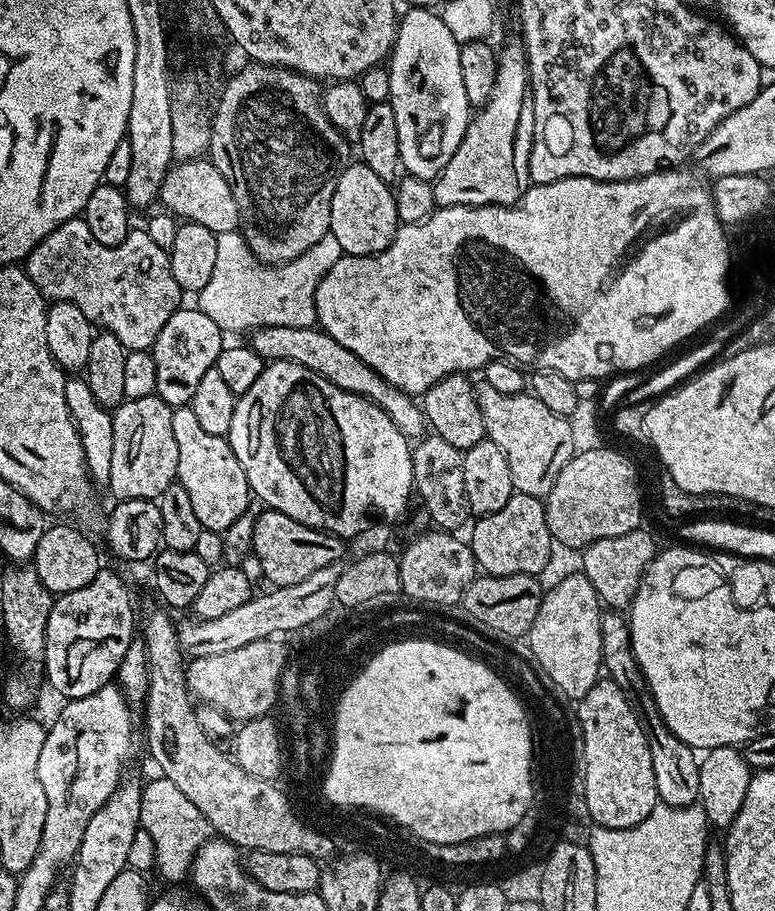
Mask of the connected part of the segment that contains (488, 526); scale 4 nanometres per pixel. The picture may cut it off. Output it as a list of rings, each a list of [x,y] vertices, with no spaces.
[[[513,491],[512,496],[502,506],[502,510],[487,512],[484,516],[475,521],[477,524],[472,528],[470,543],[472,553],[476,559],[479,571],[490,576],[509,576],[510,574],[540,574],[540,571],[548,564],[548,559],[552,556],[554,541],[550,530],[546,526],[546,514],[544,513],[544,501],[539,496],[522,494]]]

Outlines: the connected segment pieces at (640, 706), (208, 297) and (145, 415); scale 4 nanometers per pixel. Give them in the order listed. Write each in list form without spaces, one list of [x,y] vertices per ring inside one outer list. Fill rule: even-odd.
[[[608,610],[600,617],[600,630],[602,632],[602,668],[616,685],[627,692],[634,701],[637,716],[646,734],[646,742],[650,746],[650,758],[654,772],[654,786],[656,798],[659,803],[668,804],[672,808],[686,808],[697,803],[698,792],[698,769],[694,766],[694,754],[692,747],[682,738],[678,738],[661,718],[659,710],[651,695],[646,694],[644,673],[636,664],[632,653],[632,643],[626,631],[626,620],[623,615]]]
[[[236,230],[222,233],[216,237],[216,257],[210,274],[210,282],[206,282],[206,286],[202,286],[202,290],[198,294],[198,300],[200,300],[198,307],[210,318],[214,318],[214,322],[221,330],[229,330],[228,328],[233,328],[236,332],[242,331],[243,328],[255,330],[265,324],[311,328],[317,323],[316,306],[292,304],[290,300],[292,300],[294,290],[266,290],[266,288],[274,288],[274,284],[278,288],[278,282],[284,282],[284,284],[288,282],[288,286],[290,286],[296,280],[300,280],[300,274],[296,278],[296,272],[294,272],[294,278],[290,278],[290,274],[277,276],[262,274],[262,264],[248,248],[248,241],[244,239],[243,235]],[[256,288],[260,288],[260,292],[264,292],[264,296],[260,296],[260,300],[256,300],[256,296],[252,296],[252,292],[256,292]]]
[[[155,394],[142,398],[127,398],[115,405],[112,412],[112,449],[108,488],[116,498],[148,499],[157,496],[176,480],[178,446],[174,443],[174,426],[170,426],[173,405]]]

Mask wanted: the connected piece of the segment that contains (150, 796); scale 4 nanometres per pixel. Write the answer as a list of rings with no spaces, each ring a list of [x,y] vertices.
[[[163,776],[144,784],[140,794],[139,827],[150,836],[155,860],[164,868],[174,866],[187,873],[198,850],[213,835],[202,810],[182,794],[182,790]]]

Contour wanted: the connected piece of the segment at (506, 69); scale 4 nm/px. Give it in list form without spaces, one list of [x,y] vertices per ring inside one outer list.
[[[519,39],[512,40],[498,52],[496,62],[496,81],[490,98],[479,109],[480,112],[468,121],[468,129],[454,150],[454,158],[446,162],[446,166],[436,177],[432,189],[437,205],[441,208],[458,206],[482,206],[483,204],[515,204],[524,197],[530,187],[528,167],[530,166],[530,150],[534,142],[534,106],[528,78],[528,55]]]

